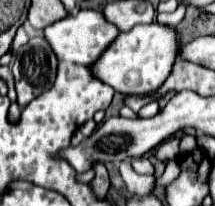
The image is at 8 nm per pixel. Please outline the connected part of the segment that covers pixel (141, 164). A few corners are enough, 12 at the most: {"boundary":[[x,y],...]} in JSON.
{"boundary":[[146,156],[132,159],[136,173],[153,175],[153,165]]}

